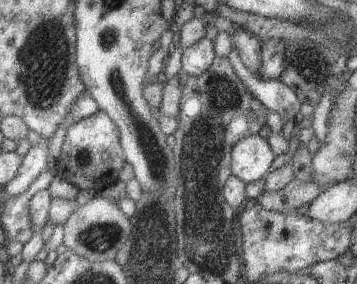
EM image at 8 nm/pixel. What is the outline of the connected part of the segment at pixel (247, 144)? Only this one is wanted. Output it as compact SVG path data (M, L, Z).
M259 134L241 137L230 151L230 173L244 184L259 179L271 169L273 152L267 140Z

